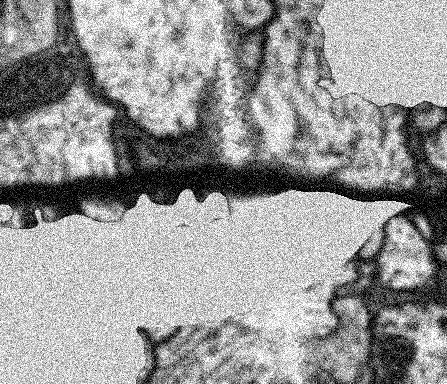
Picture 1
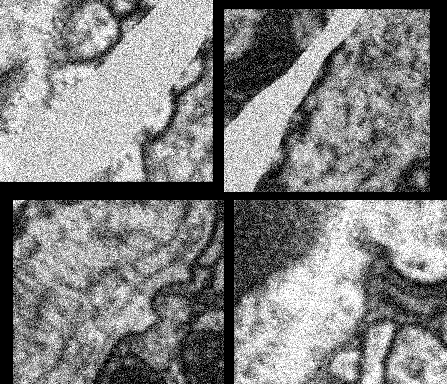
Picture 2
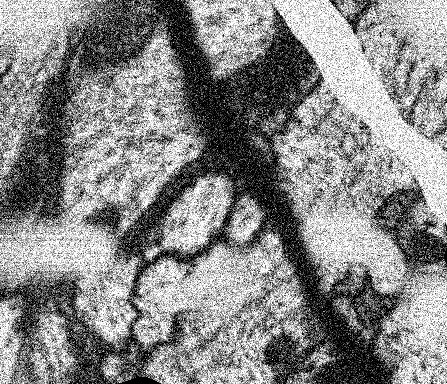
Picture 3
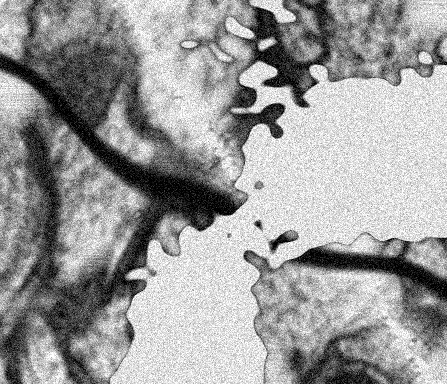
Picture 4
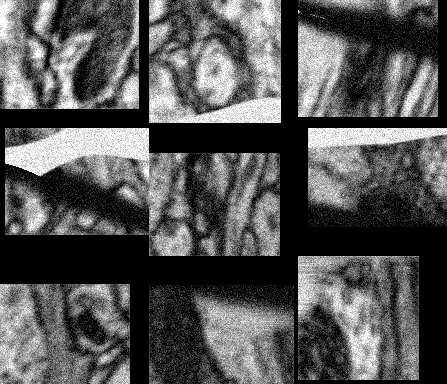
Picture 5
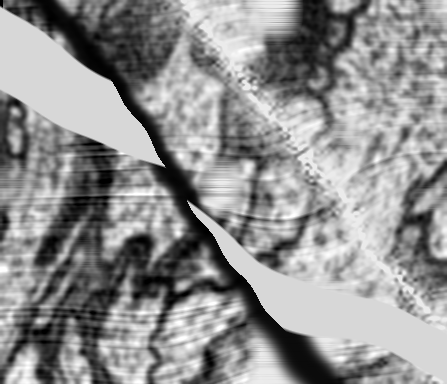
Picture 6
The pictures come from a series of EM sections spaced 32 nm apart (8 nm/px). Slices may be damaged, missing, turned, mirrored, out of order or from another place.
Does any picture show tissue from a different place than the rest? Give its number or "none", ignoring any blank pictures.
5

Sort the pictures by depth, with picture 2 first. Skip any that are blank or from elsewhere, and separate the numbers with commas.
2, 1, 4, 6, 3

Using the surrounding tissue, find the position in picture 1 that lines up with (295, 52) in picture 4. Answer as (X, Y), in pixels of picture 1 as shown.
(245, 13)

